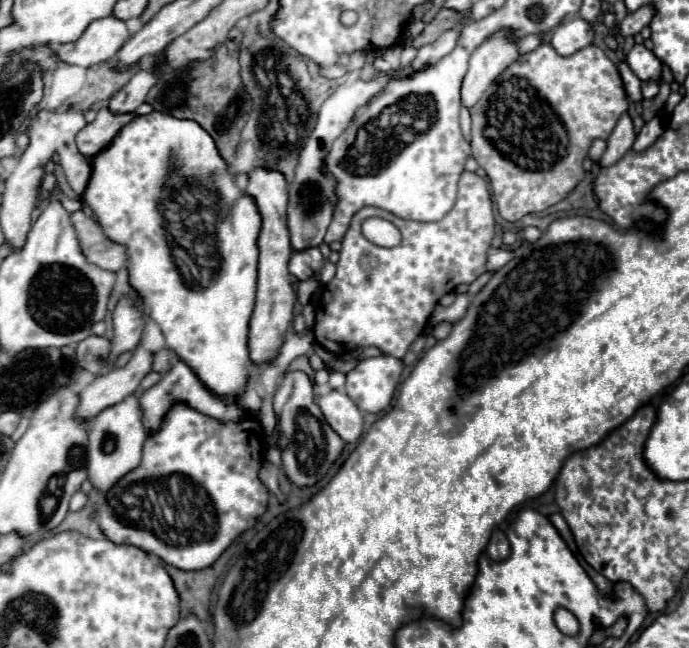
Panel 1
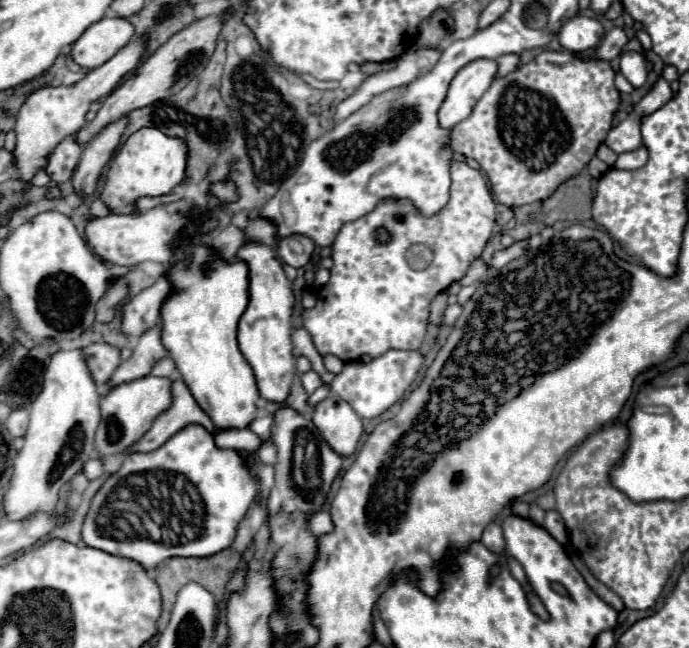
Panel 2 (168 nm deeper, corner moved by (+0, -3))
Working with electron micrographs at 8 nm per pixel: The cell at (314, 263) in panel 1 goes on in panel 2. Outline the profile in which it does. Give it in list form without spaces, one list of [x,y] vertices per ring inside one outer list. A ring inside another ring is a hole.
[[[291,235],[291,237],[283,237],[277,245],[277,255],[289,263],[291,267],[299,269],[303,265],[309,263],[311,253],[315,249],[315,243],[309,237],[303,235]]]

